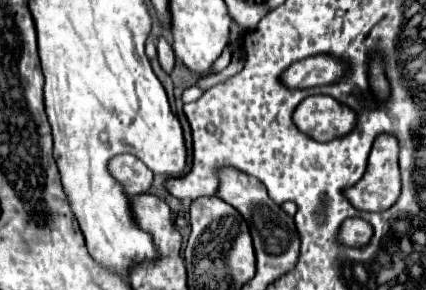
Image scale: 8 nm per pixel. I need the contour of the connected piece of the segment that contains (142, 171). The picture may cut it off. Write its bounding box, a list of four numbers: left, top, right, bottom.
[108,155,152,195]

